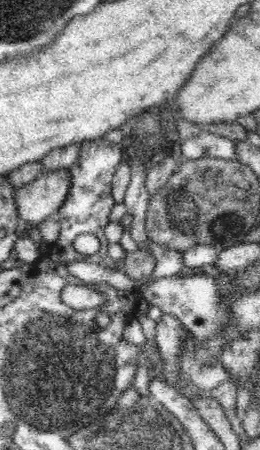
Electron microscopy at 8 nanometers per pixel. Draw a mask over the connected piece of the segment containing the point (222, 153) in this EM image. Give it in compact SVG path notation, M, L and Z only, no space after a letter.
M203 129L200 135L194 135L186 141L180 141L181 153L185 160L197 160L212 157L234 161L236 157L236 141L218 136Z

